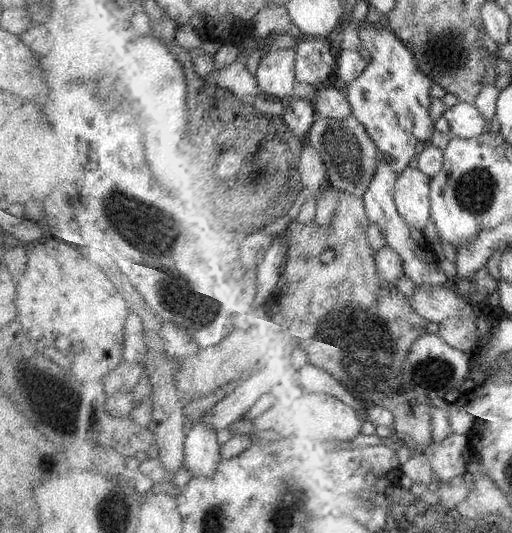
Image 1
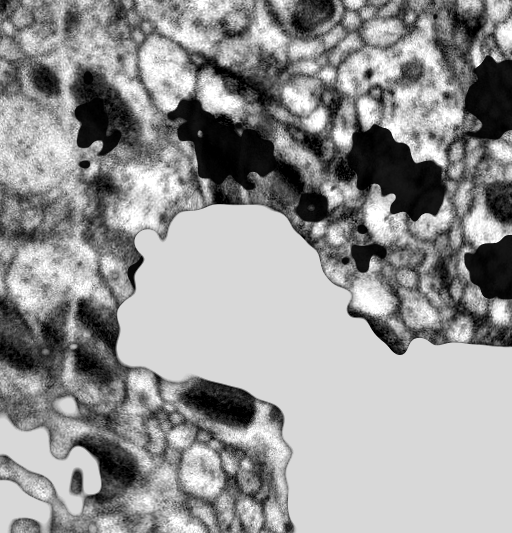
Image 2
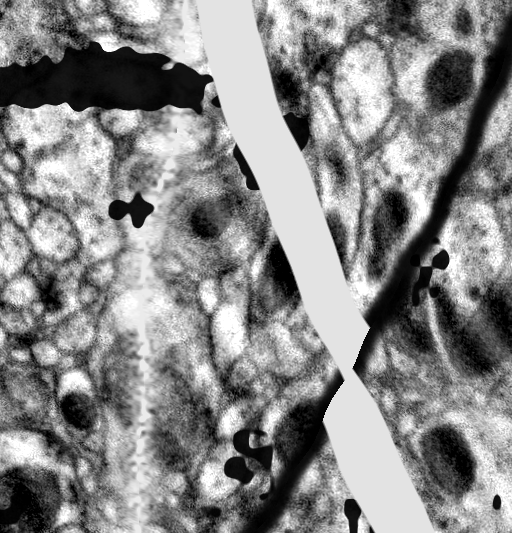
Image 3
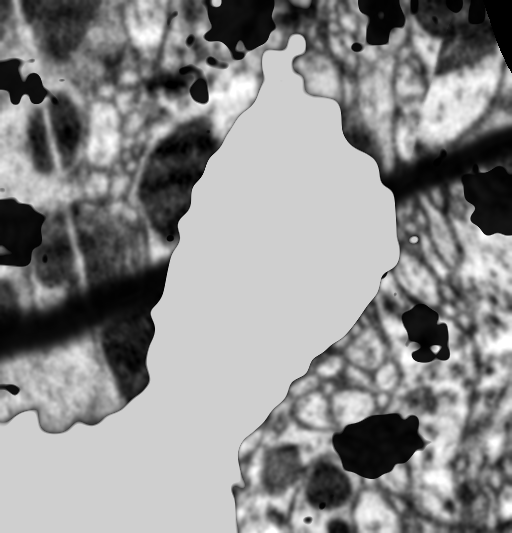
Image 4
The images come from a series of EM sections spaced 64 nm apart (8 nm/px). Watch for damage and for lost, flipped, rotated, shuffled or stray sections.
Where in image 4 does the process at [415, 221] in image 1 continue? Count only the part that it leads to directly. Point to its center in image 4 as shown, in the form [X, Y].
[416, 277]

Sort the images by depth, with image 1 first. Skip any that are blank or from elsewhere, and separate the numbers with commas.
1, 3, 2, 4

